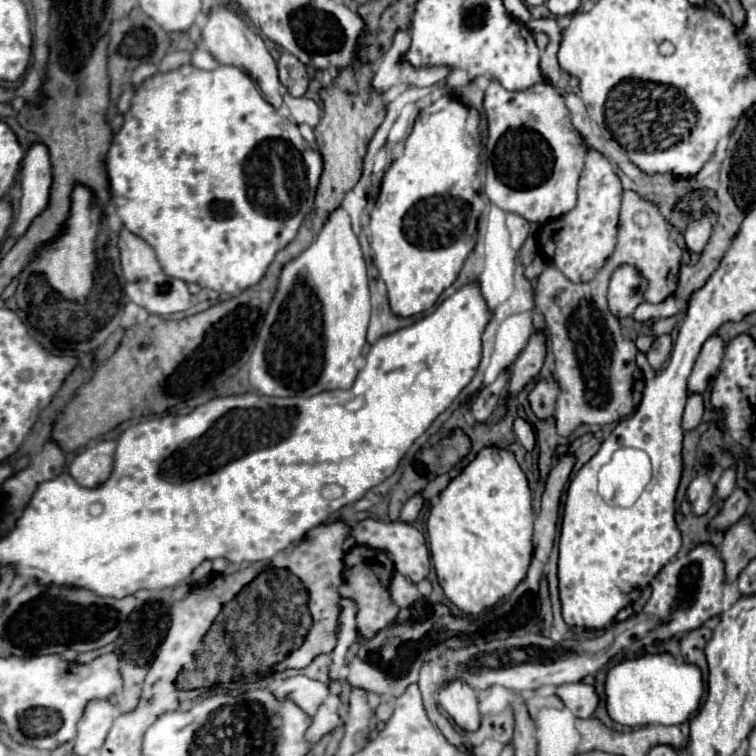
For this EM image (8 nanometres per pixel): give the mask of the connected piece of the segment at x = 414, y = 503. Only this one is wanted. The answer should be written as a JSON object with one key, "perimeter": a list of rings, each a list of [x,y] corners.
{"perimeter":[[[416,494],[416,496],[412,496],[406,504],[404,504],[404,508],[402,508],[402,514],[400,514],[400,520],[402,522],[414,522],[416,520],[416,516],[418,516],[418,512],[420,512],[420,508],[422,508],[422,496],[420,494]]]}

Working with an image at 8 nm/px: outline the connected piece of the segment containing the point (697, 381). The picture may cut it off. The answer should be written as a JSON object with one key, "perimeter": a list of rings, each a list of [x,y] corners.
{"perimeter":[[[712,334],[704,344],[696,358],[694,370],[688,380],[688,392],[704,392],[712,378],[718,374],[718,368],[724,358],[724,340],[718,334]]]}

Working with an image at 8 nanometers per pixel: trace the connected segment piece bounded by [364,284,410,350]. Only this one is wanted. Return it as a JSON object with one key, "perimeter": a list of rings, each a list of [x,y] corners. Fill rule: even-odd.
{"perimeter":[[[372,284],[372,296],[374,296],[372,320],[370,320],[370,328],[368,328],[368,344],[364,350],[368,350],[372,346],[372,342],[376,342],[376,338],[380,338],[380,334],[390,334],[392,330],[398,330],[400,326],[410,324],[410,318],[400,318],[390,310],[386,294],[378,292],[374,284]]]}

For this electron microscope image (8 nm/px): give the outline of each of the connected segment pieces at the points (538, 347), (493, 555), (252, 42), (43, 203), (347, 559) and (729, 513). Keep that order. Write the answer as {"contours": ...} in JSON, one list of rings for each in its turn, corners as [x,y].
{"contours":[[[[536,330],[530,336],[528,346],[520,352],[520,356],[510,366],[512,372],[508,384],[510,394],[518,394],[534,376],[538,376],[544,364],[544,356],[546,356],[546,334],[542,330]]],[[[482,448],[464,470],[450,480],[430,508],[426,523],[429,550],[444,594],[466,614],[478,614],[510,594],[522,580],[532,560],[532,492],[512,450]]],[[[218,4],[208,12],[206,24],[202,28],[202,44],[214,54],[214,58],[218,62],[232,64],[232,66],[244,70],[254,82],[258,82],[260,90],[264,92],[268,102],[272,102],[272,106],[276,106],[276,108],[282,106],[282,84],[278,80],[276,62],[270,56],[270,52],[266,50],[266,44],[260,38],[260,34],[250,30],[250,26],[234,10]]],[[[34,144],[26,152],[20,182],[22,182],[20,212],[10,230],[14,236],[24,236],[32,220],[38,218],[48,208],[52,168],[48,158],[48,148],[44,144]]],[[[354,546],[352,550],[348,550],[344,556],[344,564],[346,564],[344,582],[338,592],[340,592],[340,596],[352,598],[358,604],[358,614],[356,614],[358,630],[364,638],[372,638],[372,634],[376,634],[376,630],[388,626],[388,622],[392,622],[392,618],[396,618],[398,606],[392,602],[392,598],[388,594],[388,582],[390,582],[394,564],[382,550],[372,550],[372,548],[364,548],[364,546]]],[[[736,488],[724,502],[724,508],[722,512],[710,522],[710,530],[724,530],[724,528],[730,528],[734,522],[738,522],[744,514],[746,514],[746,508],[750,504],[750,496],[744,488]]]]}

